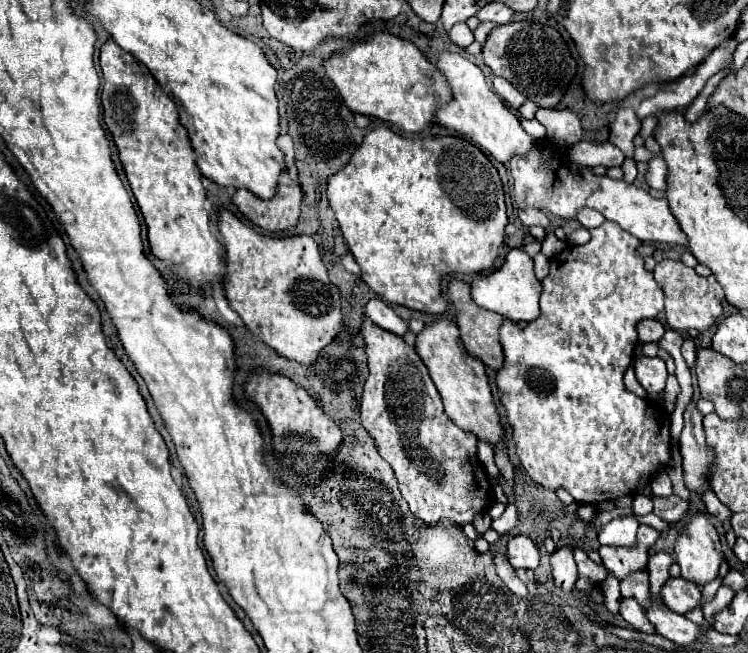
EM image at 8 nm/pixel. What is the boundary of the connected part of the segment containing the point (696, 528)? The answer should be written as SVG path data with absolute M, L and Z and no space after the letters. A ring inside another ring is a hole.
M695 513L679 531L675 541L675 561L681 567L681 575L689 581L705 585L719 575L723 559L715 527L703 513Z

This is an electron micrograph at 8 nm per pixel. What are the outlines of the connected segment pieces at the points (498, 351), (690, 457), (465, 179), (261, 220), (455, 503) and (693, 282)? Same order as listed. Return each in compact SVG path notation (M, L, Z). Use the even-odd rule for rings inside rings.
M451 279L449 281L449 301L455 307L455 315L457 315L457 325L461 329L461 339L463 345L467 349L467 353L473 353L473 357L479 357L487 367L491 367L493 371L497 371L503 365L503 349L499 343L499 325L503 321L503 317L499 313L481 309L469 295L469 285L461 279Z
M691 401L685 409L685 425L679 437L681 457L683 457L683 473L685 485L689 491L699 493L703 485L707 485L707 471L713 463L713 449L705 443L703 431L703 415L699 413L695 401Z
M379 125L371 129L365 135L365 141L357 147L357 153L353 153L349 165L341 169L341 173L329 177L327 181L327 199L329 205L335 211L335 217L339 221L341 233L349 245L349 251L353 253L357 265L361 267L361 277L363 281L385 301L395 303L395 305L405 305L409 309L417 311L427 311L427 313L443 313L447 309L445 299L441 297L439 281L447 273L479 273L489 267L493 267L495 259L499 257L499 247L503 245L505 239L505 225L507 225L507 215L505 215L505 201L503 201L503 187L497 169L489 161L489 157L477 149L473 143L467 143L461 137L445 135L445 137L425 137L425 139L405 139L403 135L393 133L387 125Z
M289 169L281 173L273 199L259 199L247 189L237 189L233 195L233 203L237 205L237 209L249 221L267 231L283 231L295 225L299 219L301 199L303 189Z
M363 315L361 337L365 341L365 351L369 357L369 371L371 371L361 399L361 421L369 431L369 435L375 439L379 455L395 471L395 477L399 481L399 491L403 499L409 503L411 513L429 525L441 519L451 519L457 525L471 523L473 515L489 509L493 501L491 481L487 479L483 465L479 465L477 461L475 433L463 431L445 415L439 391L435 389L427 373L427 367L419 359L415 349L405 345L405 341L399 335L377 327L367 315Z
M663 259L655 267L655 279L665 291L665 317L666 323L669 323L677 331L707 331L719 317L721 317L721 301L717 299L715 291L709 289L709 283L705 277L699 277L695 269L683 265L681 261L675 259Z

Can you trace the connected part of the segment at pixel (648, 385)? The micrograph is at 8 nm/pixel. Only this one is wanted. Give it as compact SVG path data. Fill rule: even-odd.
M637 353L635 375L637 375L637 381L647 389L649 395L657 395L665 389L667 369L665 369L665 361L659 357L649 359L649 357L641 357L641 353Z

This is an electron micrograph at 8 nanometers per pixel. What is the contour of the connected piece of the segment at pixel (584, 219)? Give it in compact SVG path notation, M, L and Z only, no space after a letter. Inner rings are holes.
M585 209L581 215L579 215L579 223L585 227L585 229L595 229L597 225L601 225L605 221L605 218L598 211L591 211L591 209Z

